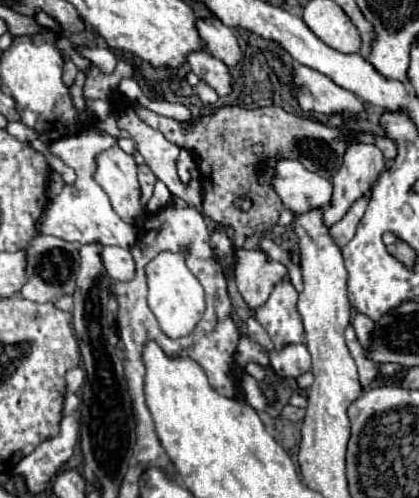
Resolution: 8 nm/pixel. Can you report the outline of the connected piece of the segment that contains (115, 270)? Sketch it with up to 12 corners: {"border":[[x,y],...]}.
{"border":[[120,246],[102,250],[102,262],[112,280],[134,278],[130,250]]}

